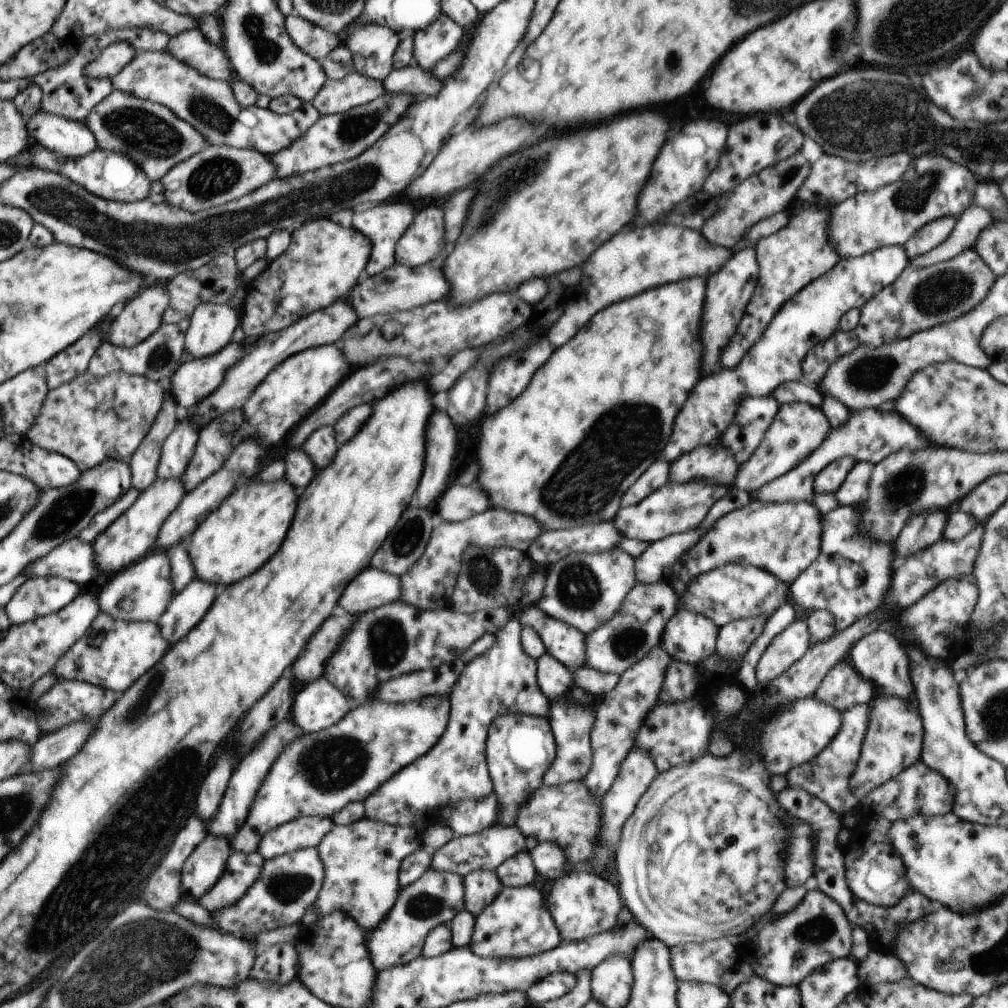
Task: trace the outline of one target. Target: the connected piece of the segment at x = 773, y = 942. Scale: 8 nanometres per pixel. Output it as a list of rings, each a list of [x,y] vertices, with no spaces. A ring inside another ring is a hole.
[[[814,885],[794,910],[778,918],[774,918],[772,910],[768,910],[768,914],[764,914],[752,929],[748,928],[746,932],[731,940],[752,965],[755,975],[776,986],[797,986],[816,968],[835,959],[851,958],[854,961],[850,956],[854,944],[851,923],[840,908],[840,904]],[[752,958],[756,958],[756,962]]]

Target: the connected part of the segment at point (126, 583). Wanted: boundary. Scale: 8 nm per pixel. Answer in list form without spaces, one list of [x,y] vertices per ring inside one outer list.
[[[154,550],[144,559],[108,576],[106,588],[97,591],[100,611],[126,622],[158,622],[158,618],[174,599],[176,590],[172,582],[171,563],[163,550]]]

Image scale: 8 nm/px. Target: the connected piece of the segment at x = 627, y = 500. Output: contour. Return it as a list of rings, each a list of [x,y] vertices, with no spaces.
[[[665,460],[654,462],[648,470],[642,473],[642,476],[624,492],[622,496],[621,507],[628,507],[639,504],[647,498],[652,492],[663,488],[669,480],[670,463]]]

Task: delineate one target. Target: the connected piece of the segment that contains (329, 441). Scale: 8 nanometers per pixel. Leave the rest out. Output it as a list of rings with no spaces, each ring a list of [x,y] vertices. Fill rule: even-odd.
[[[324,426],[318,428],[308,436],[308,440],[304,442],[302,450],[312,458],[312,462],[322,470],[328,464],[332,464],[338,446],[336,446],[336,438],[334,438],[334,428]]]

